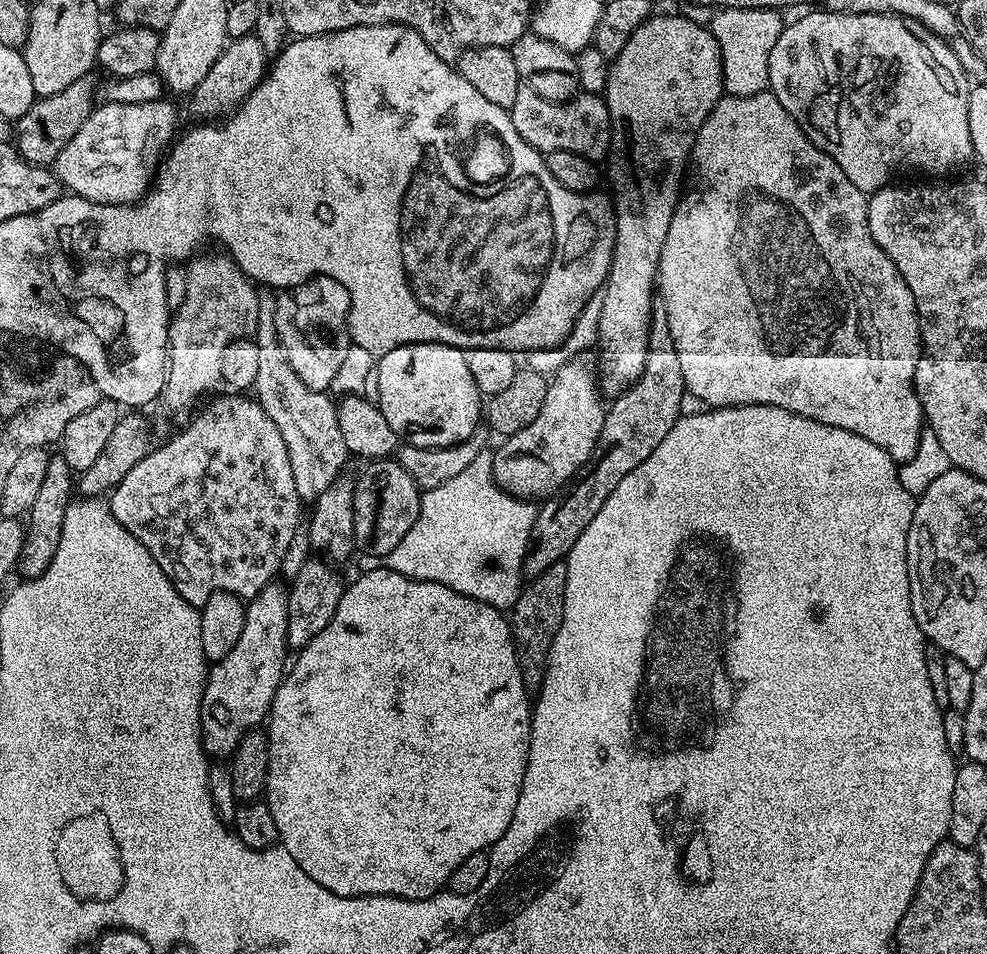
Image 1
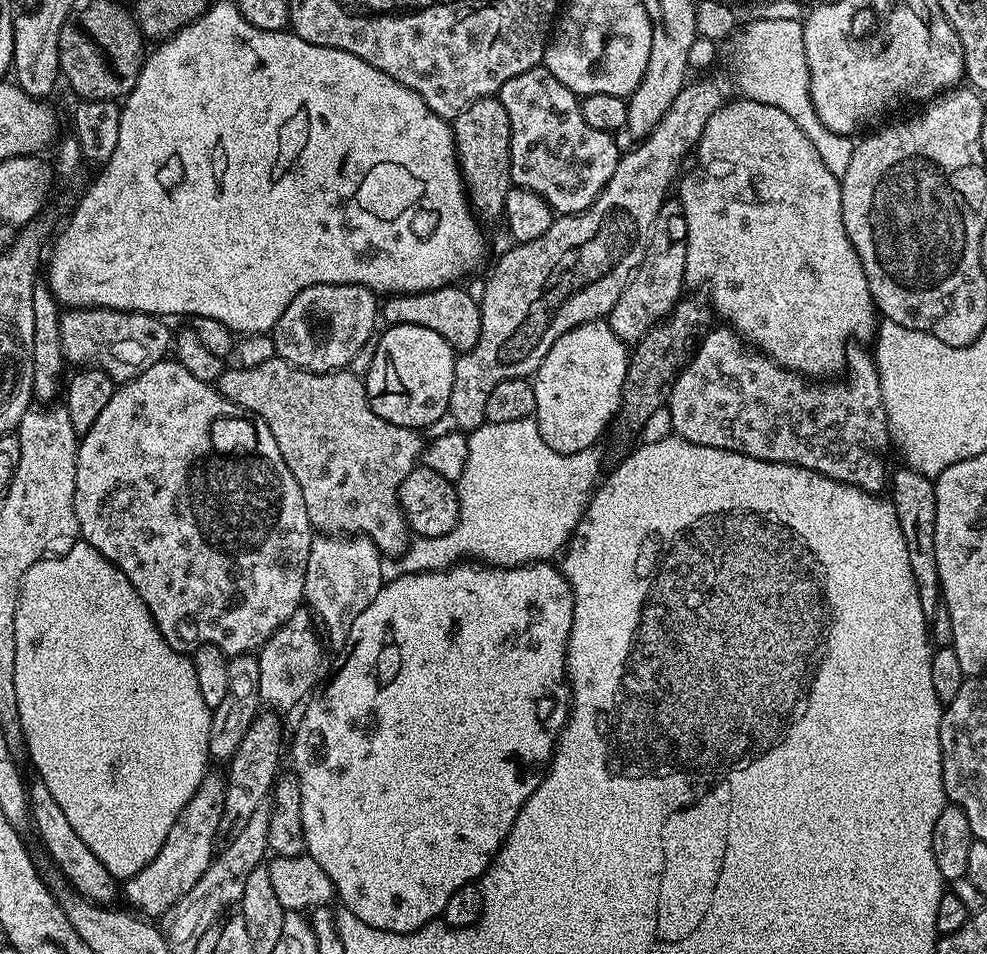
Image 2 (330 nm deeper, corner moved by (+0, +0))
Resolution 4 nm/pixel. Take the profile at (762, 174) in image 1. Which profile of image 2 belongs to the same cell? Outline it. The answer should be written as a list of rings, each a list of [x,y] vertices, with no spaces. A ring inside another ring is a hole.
[[[733,98],[723,104],[714,114],[710,114],[710,122],[706,122],[706,130],[702,130],[702,138],[695,145],[696,165],[688,177],[685,175],[679,181],[680,193],[678,199],[682,210],[686,210],[686,270],[684,271],[685,285],[700,290],[705,284],[707,299],[714,309],[715,315],[721,321],[727,322],[736,329],[739,336],[753,349],[759,350],[765,356],[809,378],[832,378],[843,373],[846,368],[850,342],[868,342],[873,339],[878,327],[876,304],[870,294],[870,286],[866,282],[866,270],[862,270],[862,262],[846,234],[846,226],[842,222],[842,190],[841,177],[830,174],[826,170],[826,162],[822,162],[818,150],[814,150],[814,142],[806,138],[806,134],[790,118],[790,114],[782,114],[774,106],[766,106],[762,102],[754,102],[743,98]]]

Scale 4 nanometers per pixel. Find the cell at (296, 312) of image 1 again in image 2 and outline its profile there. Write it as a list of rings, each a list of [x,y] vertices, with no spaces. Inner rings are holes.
[[[319,284],[297,294],[294,302],[286,306],[282,318],[278,318],[270,335],[276,347],[277,357],[287,364],[304,368],[308,372],[339,372],[349,367],[354,354],[357,354],[358,350],[366,345],[367,339],[377,331],[376,320],[378,324],[377,293],[371,292],[361,284]]]

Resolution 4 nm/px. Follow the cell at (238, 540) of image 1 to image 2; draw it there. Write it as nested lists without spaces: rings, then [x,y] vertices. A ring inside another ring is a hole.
[[[174,358],[162,359],[154,366],[150,366],[150,370],[138,374],[138,378],[123,381],[110,398],[110,402],[103,408],[102,414],[98,414],[94,426],[90,426],[90,430],[86,430],[79,437],[78,447],[76,449],[74,510],[78,518],[78,526],[80,527],[80,535],[83,543],[94,546],[94,550],[98,550],[98,554],[105,556],[111,564],[115,564],[117,568],[120,568],[122,574],[126,574],[130,586],[134,586],[134,590],[138,590],[138,598],[142,598],[142,602],[146,602],[146,606],[150,610],[150,614],[154,618],[154,622],[158,626],[162,638],[166,638],[168,645],[181,654],[191,654],[194,674],[198,674],[198,690],[202,690],[202,699],[206,701],[208,708],[213,709],[222,706],[222,701],[226,699],[226,690],[228,689],[230,675],[230,670],[228,669],[229,659],[233,656],[247,656],[263,648],[265,642],[267,642],[295,612],[301,611],[304,598],[304,583],[306,582],[306,562],[310,558],[310,546],[312,545],[314,529],[310,518],[306,514],[306,502],[302,502],[302,490],[298,490],[298,482],[294,482],[294,474],[290,474],[290,466],[286,466],[286,462],[282,458],[282,450],[278,450],[278,446],[274,442],[274,434],[270,434],[270,426],[266,426],[266,422],[260,416],[245,414],[240,407],[234,402],[227,400],[212,384],[207,384],[198,378],[194,378],[194,374],[190,374],[190,370],[186,370],[186,366],[182,366]]]

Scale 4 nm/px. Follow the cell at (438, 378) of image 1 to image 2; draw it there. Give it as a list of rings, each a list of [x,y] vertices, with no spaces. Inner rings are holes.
[[[393,324],[379,333],[380,341],[374,353],[368,375],[363,377],[364,389],[368,391],[368,401],[378,414],[378,418],[386,418],[386,422],[394,422],[394,426],[406,426],[424,430],[427,424],[436,424],[448,416],[450,390],[454,386],[454,366],[456,356],[454,349],[448,345],[442,334],[434,334],[434,330],[426,330],[426,326],[413,324]]]

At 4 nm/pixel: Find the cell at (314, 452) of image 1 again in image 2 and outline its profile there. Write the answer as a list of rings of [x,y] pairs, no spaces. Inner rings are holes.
[[[363,534],[313,535],[310,558],[306,562],[303,603],[310,609],[327,643],[333,644],[333,649],[344,647],[344,639],[350,634],[350,626],[354,626],[354,618],[374,602],[378,590],[385,583],[381,559],[376,543]]]

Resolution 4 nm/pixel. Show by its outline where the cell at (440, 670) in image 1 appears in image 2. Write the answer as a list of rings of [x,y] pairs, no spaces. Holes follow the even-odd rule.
[[[461,562],[442,572],[411,572],[405,576],[399,576],[387,581],[378,590],[374,602],[354,618],[354,626],[350,626],[350,634],[344,639],[344,647],[339,649],[340,665],[336,673],[328,680],[324,689],[321,687],[307,701],[304,713],[300,716],[300,725],[296,733],[290,736],[290,760],[291,767],[300,779],[302,786],[302,830],[306,834],[306,854],[326,870],[326,878],[330,878],[332,891],[341,900],[343,907],[362,918],[370,926],[378,930],[390,930],[391,932],[416,932],[422,926],[433,923],[437,918],[443,917],[446,902],[450,902],[450,894],[462,886],[479,881],[484,871],[488,869],[496,853],[506,843],[510,830],[514,826],[514,818],[518,818],[518,810],[526,806],[526,798],[538,790],[549,764],[552,763],[552,753],[556,751],[556,742],[560,738],[560,732],[568,720],[570,711],[570,685],[568,682],[568,639],[570,638],[570,626],[574,622],[574,594],[568,579],[564,577],[555,563],[541,562],[538,564],[524,564],[520,568],[493,568],[491,564],[483,562]]]

